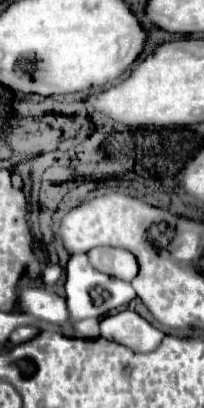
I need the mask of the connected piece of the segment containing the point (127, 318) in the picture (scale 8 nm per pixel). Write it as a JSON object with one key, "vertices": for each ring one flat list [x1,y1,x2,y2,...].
{"vertices":[[121,310,119,314,111,314,101,320,101,336,129,346,135,352,153,352,165,334,143,320,137,312]]}

